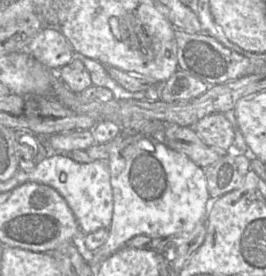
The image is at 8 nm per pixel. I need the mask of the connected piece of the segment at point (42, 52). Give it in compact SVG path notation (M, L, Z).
M48 25L33 38L27 51L50 70L60 69L77 56L59 28Z

